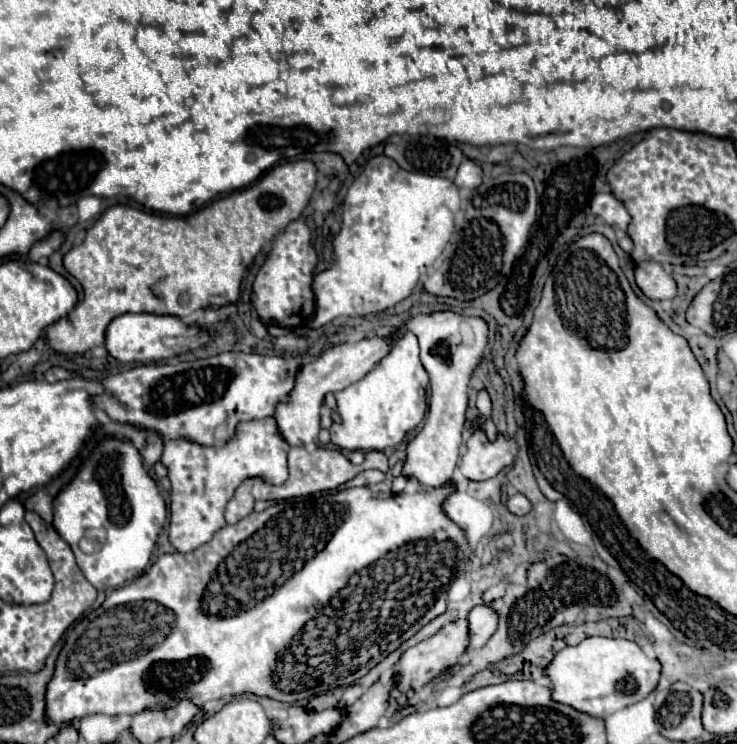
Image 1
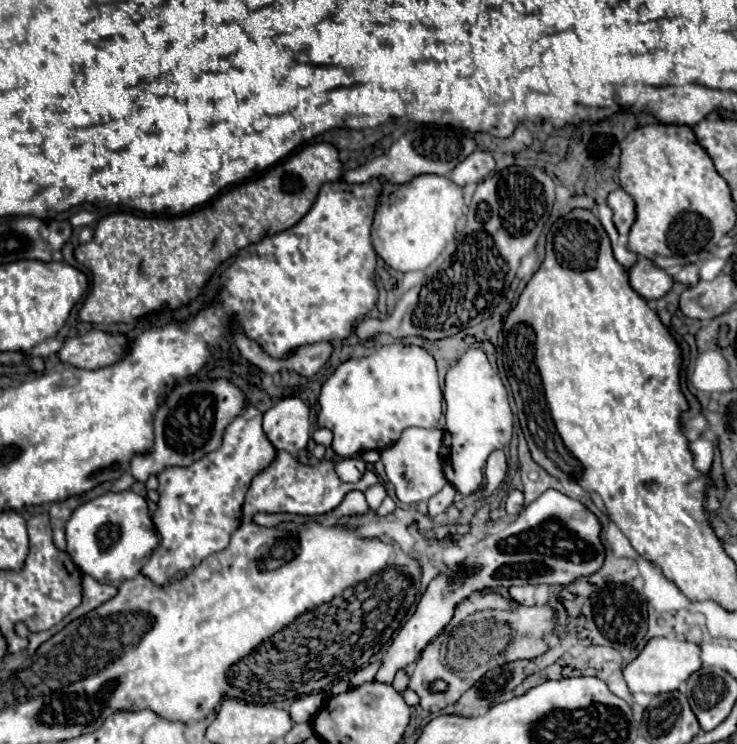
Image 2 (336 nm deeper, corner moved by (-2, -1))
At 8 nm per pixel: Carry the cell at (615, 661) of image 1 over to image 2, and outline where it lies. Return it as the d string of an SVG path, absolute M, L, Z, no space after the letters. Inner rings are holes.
M656 637L646 643L646 647L638 653L636 659L632 659L624 669L622 677L630 689L630 693L642 691L642 693L668 693L676 691L682 681L686 681L694 671L700 669L700 647L690 641L680 641L680 639L666 639L666 637Z

